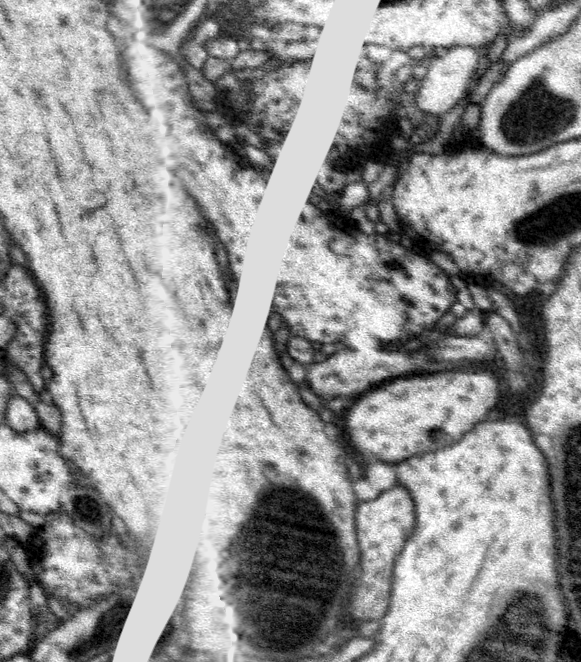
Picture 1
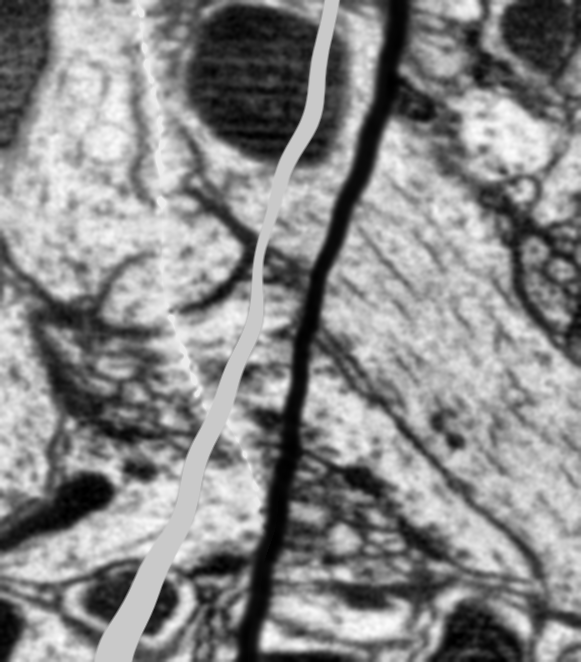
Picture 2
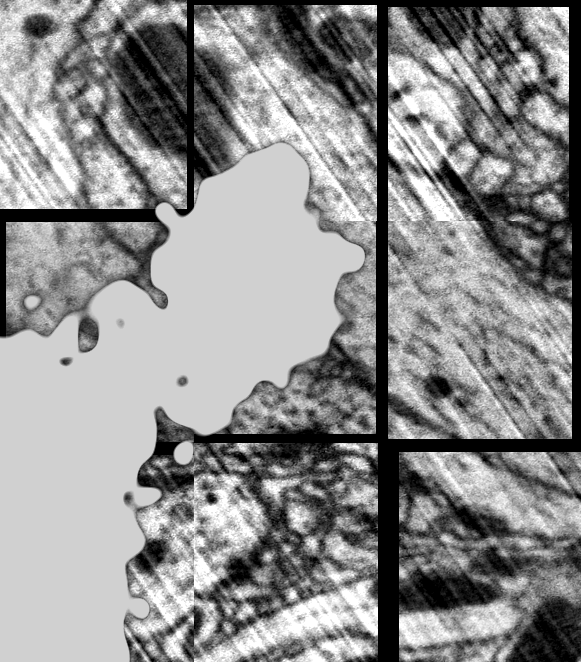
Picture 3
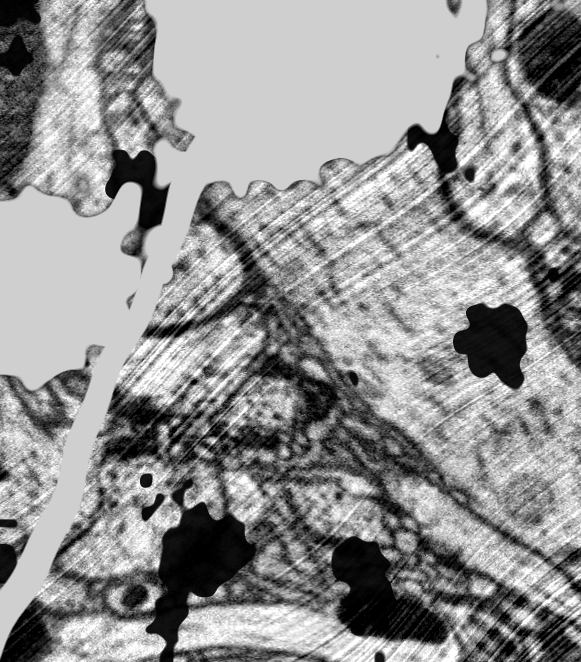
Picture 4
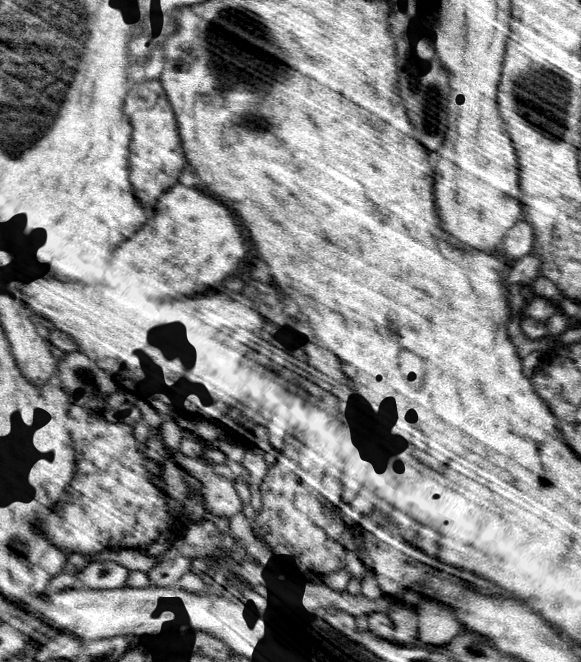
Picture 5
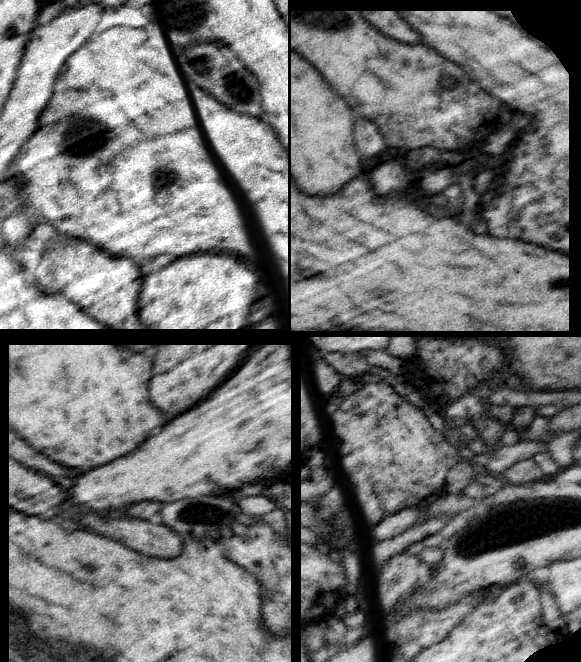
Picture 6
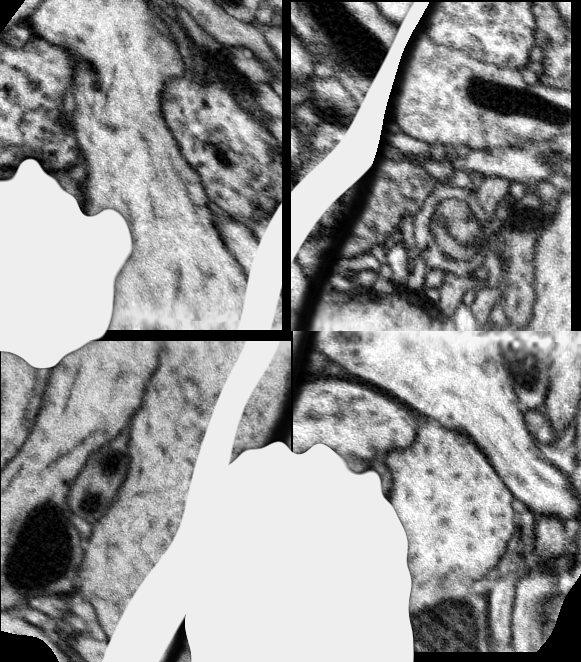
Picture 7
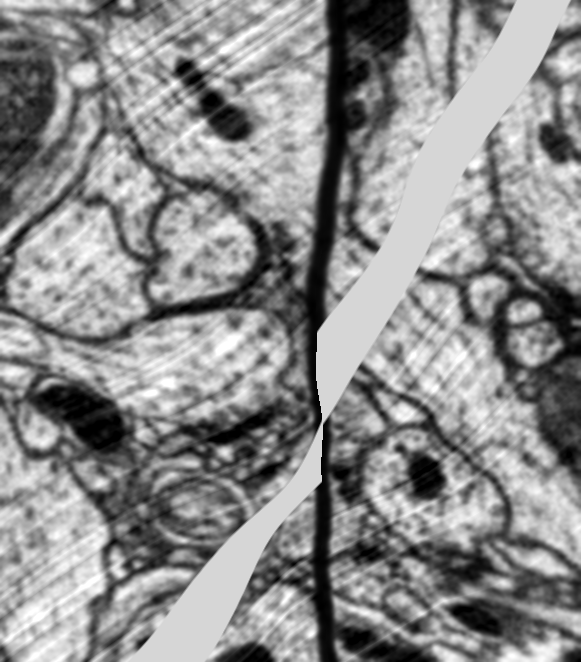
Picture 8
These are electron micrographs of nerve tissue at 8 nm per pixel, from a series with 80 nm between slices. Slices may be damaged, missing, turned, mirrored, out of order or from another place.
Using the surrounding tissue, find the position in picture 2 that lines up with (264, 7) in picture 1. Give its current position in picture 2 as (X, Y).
(358, 623)

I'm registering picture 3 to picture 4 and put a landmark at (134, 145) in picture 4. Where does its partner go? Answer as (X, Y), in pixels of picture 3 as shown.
(101, 174)

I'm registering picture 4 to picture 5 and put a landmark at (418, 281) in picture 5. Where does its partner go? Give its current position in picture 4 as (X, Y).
(422, 286)

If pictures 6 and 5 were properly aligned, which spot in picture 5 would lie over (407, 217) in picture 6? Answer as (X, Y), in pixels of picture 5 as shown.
(489, 326)

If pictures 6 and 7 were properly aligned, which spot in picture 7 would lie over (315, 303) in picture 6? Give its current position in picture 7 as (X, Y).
(220, 293)

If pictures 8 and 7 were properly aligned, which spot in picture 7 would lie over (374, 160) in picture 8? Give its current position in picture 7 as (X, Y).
(125, 404)

